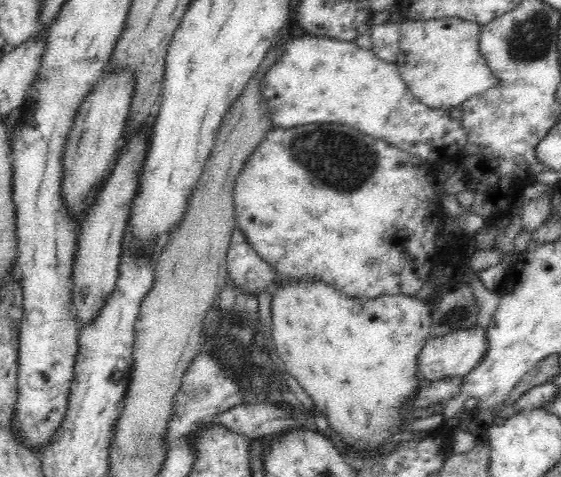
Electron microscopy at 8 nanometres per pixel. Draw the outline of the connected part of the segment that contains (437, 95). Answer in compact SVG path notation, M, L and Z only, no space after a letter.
M461 18L428 19L400 23L399 75L419 102L434 110L457 107L497 83L479 49L481 25Z

